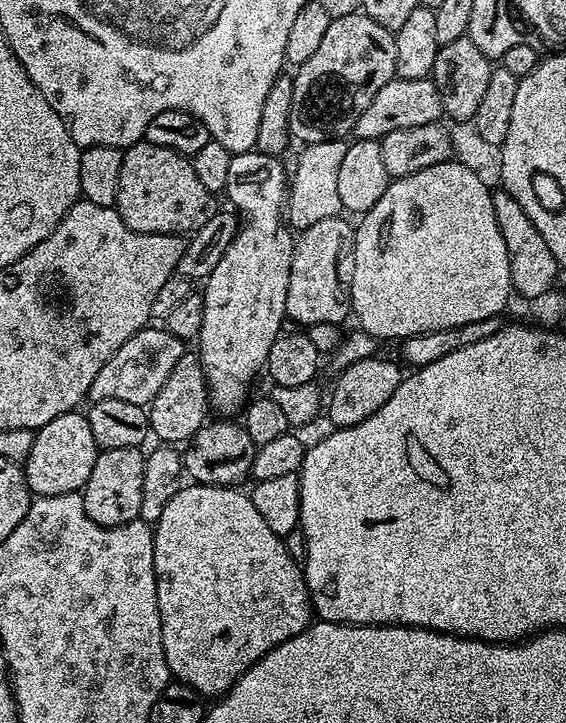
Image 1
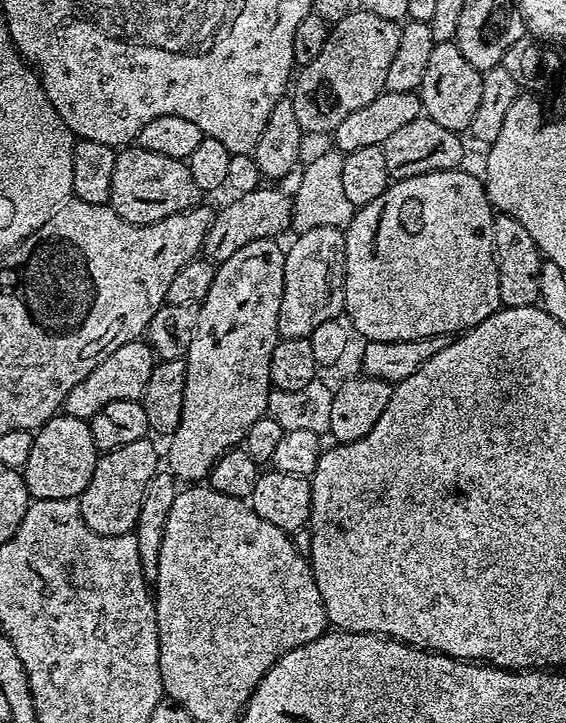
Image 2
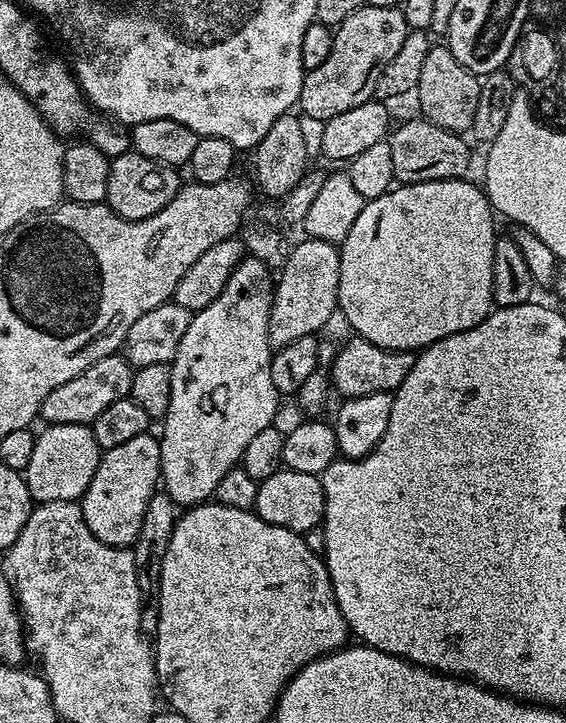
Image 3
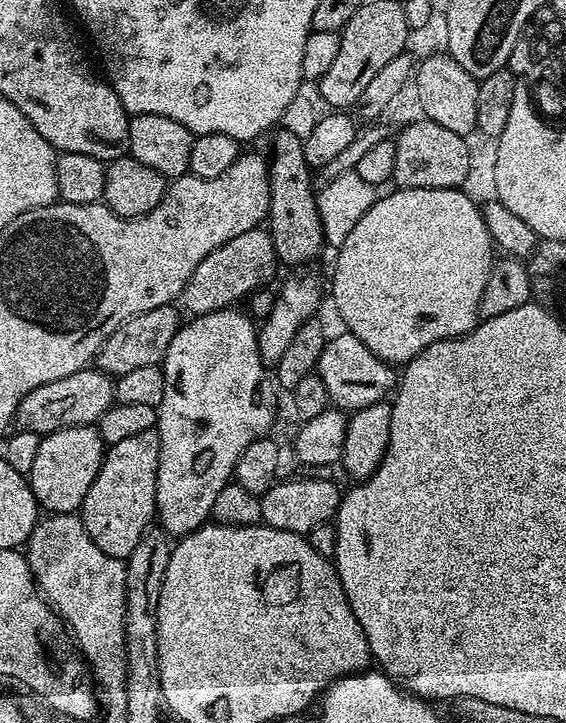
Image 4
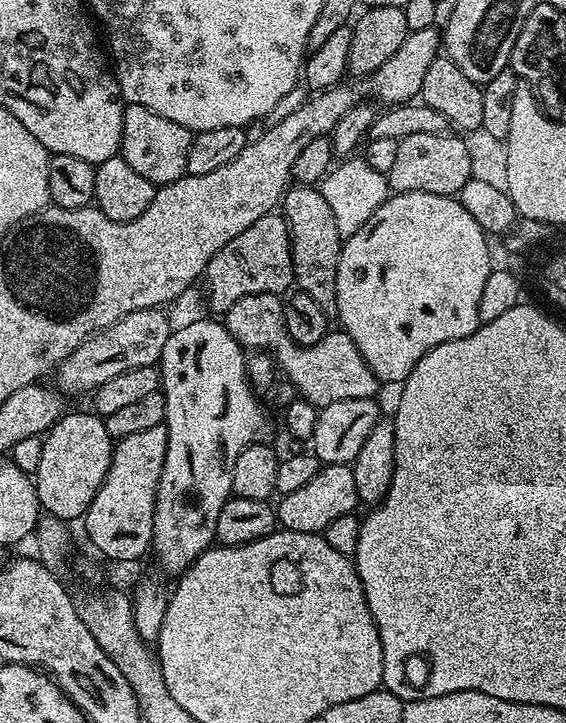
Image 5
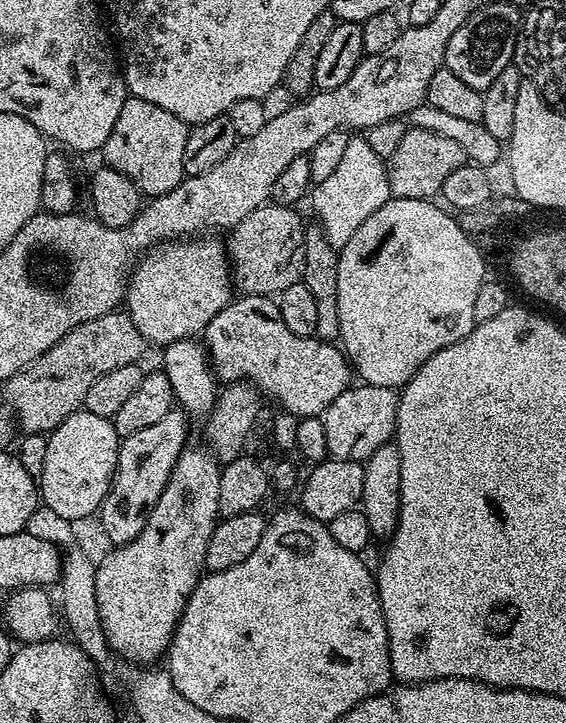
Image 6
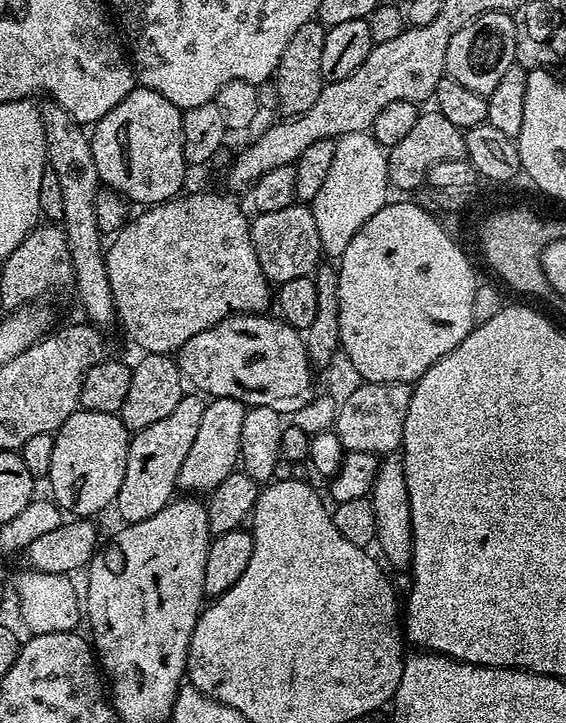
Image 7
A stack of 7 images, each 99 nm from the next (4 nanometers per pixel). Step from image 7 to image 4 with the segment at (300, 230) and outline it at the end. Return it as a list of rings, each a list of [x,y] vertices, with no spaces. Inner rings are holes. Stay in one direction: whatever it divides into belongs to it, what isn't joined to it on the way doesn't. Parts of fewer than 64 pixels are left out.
[[[263,227],[246,230],[246,234],[230,238],[230,242],[218,246],[210,254],[206,254],[202,262],[198,262],[198,270],[190,274],[190,282],[186,282],[182,293],[183,311],[188,311],[192,316],[201,316],[214,310],[233,307],[253,292],[263,289],[267,285],[264,283],[275,274],[276,268],[278,269],[278,261],[272,233]]]

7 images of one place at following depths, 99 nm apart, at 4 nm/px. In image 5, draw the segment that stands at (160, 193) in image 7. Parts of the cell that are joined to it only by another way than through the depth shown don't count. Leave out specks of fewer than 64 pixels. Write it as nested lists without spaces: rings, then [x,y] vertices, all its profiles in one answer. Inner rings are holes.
[[[130,104],[124,110],[119,155],[130,162],[132,169],[138,170],[142,178],[150,178],[152,184],[169,184],[187,173],[186,158],[190,154],[192,137],[193,133],[186,126],[170,122],[170,118],[162,118],[162,114],[146,110],[146,106]]]

